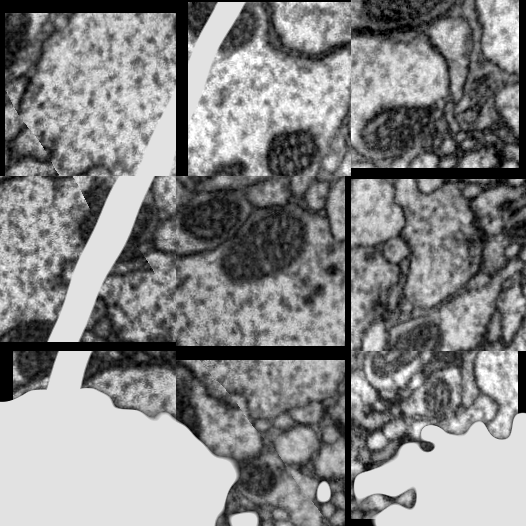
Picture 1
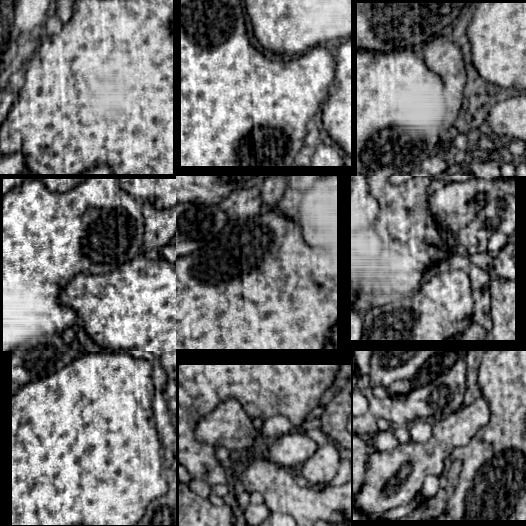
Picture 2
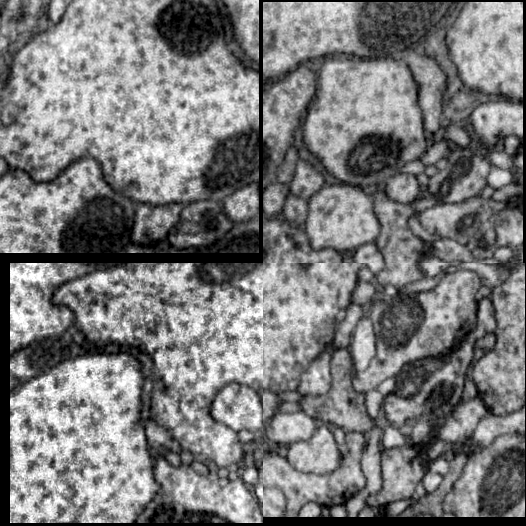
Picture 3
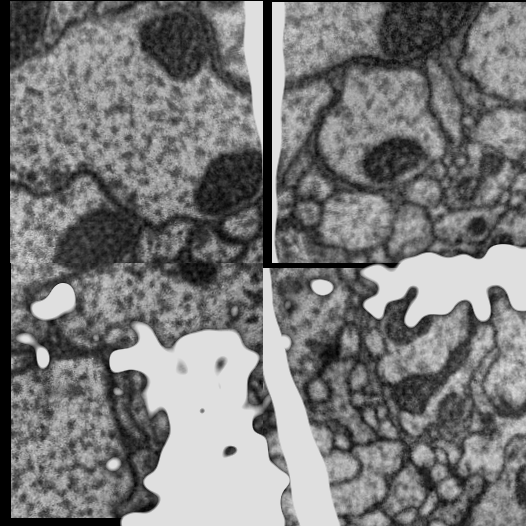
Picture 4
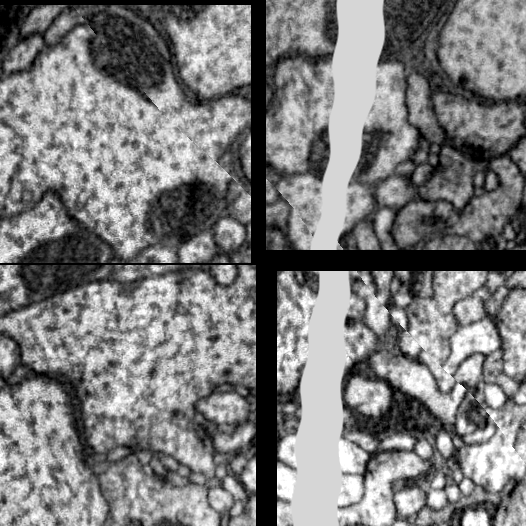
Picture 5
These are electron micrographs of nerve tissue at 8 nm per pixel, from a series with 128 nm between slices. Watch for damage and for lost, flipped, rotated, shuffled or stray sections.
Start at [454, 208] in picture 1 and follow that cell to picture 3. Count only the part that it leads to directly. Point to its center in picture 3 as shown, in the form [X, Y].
[401, 249]

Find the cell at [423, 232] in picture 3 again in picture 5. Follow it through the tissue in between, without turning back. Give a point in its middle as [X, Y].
[395, 193]

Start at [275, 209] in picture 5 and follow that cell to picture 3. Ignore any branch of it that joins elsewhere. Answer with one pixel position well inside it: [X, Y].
[296, 210]

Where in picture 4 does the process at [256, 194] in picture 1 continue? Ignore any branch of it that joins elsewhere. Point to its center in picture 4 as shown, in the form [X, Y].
[246, 224]

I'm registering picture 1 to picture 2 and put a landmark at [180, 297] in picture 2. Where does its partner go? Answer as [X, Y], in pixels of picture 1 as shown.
[204, 296]

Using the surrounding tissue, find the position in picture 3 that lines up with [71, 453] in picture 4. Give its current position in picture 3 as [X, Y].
[85, 457]

